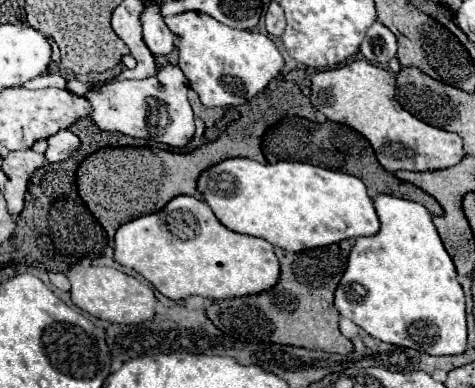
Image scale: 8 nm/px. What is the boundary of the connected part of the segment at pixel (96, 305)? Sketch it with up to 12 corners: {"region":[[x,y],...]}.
{"region":[[116,268],[68,270],[72,302],[114,324],[154,318],[154,288]]}

